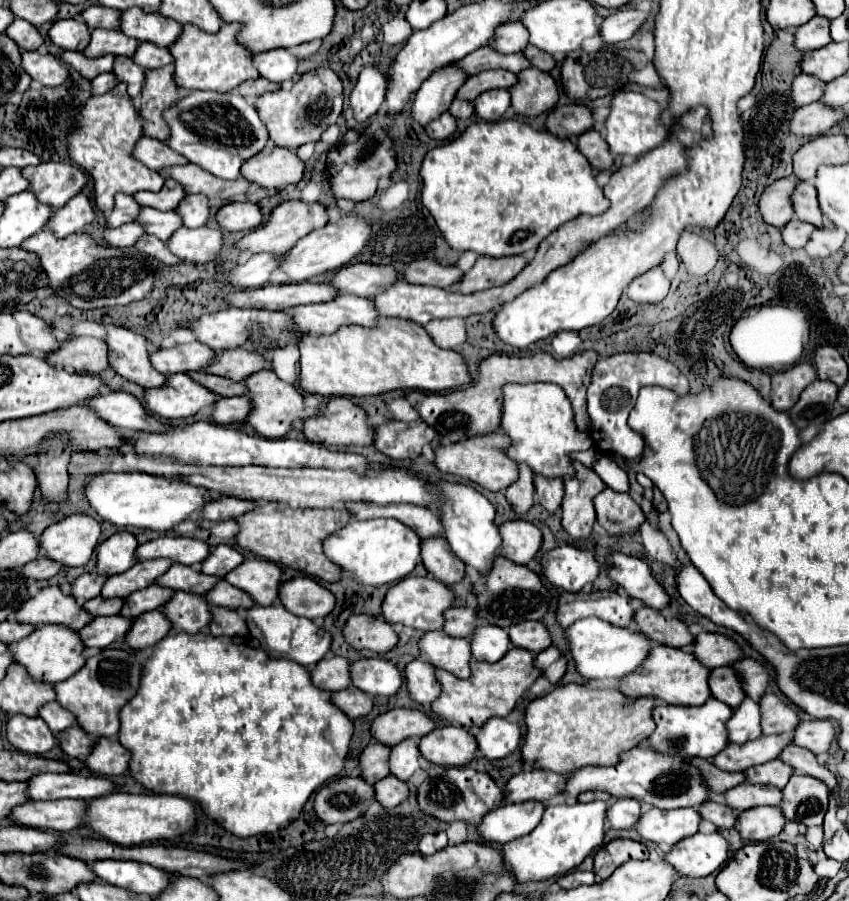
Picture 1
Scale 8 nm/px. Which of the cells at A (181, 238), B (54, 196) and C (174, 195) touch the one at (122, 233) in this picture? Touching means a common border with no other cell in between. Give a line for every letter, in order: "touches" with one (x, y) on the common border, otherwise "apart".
A: apart
B: apart
C: apart

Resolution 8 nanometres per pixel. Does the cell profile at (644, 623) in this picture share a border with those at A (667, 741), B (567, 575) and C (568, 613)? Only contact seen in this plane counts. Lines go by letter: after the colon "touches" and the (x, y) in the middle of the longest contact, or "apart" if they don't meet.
A: apart
B: apart
C: touches (632, 619)

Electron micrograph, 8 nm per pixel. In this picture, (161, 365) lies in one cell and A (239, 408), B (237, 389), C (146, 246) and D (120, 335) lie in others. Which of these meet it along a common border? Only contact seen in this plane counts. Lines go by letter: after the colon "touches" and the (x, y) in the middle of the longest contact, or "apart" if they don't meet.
A: apart
B: touches (197, 370)
C: apart
D: touches (154, 367)

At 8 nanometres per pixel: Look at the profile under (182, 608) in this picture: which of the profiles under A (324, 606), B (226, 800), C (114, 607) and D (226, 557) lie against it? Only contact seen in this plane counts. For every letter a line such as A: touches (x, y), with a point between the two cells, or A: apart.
A: apart
B: touches (188, 633)
C: apart
D: apart

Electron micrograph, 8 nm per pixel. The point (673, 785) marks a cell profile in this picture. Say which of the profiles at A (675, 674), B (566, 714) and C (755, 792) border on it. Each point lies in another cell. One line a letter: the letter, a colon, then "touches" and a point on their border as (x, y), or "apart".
A: apart
B: touches (606, 765)
C: apart

